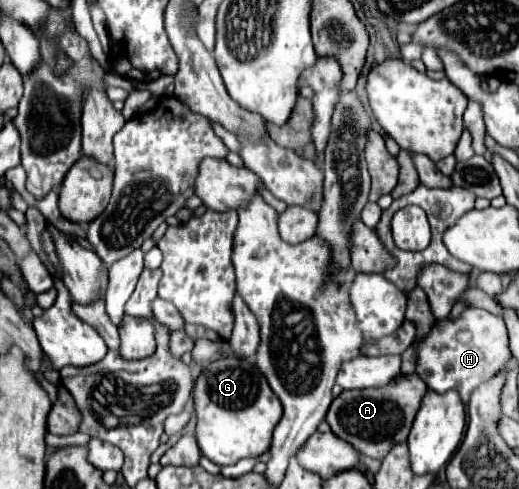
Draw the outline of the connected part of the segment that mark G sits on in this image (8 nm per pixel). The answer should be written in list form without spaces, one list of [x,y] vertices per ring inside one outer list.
[[[220,356],[206,364],[206,370],[194,380],[192,390],[192,404],[194,404],[194,416],[196,416],[196,430],[194,436],[198,440],[198,446],[202,454],[212,460],[218,466],[236,464],[242,458],[258,458],[270,448],[274,426],[278,424],[282,416],[282,406],[276,394],[270,390],[264,374],[250,362],[242,358],[226,358]]]

